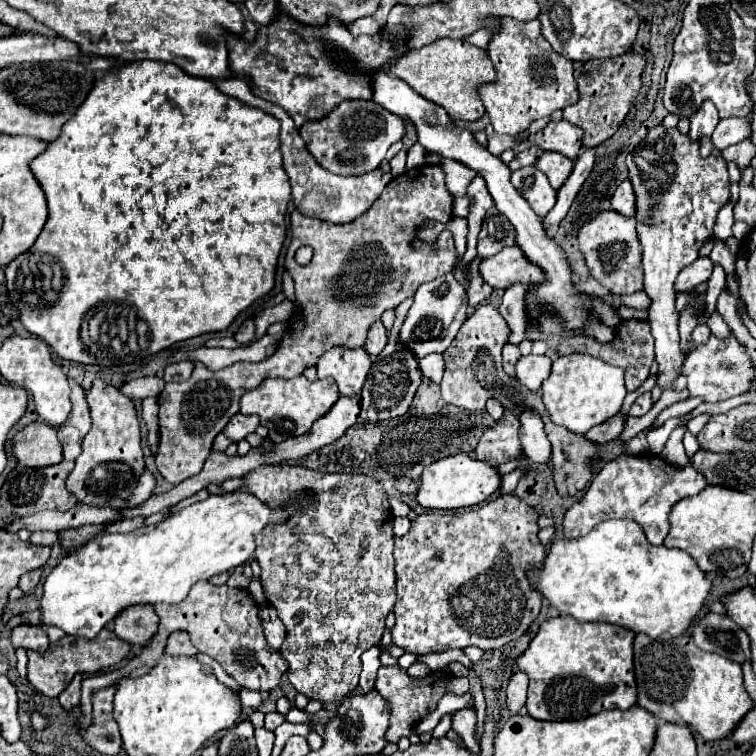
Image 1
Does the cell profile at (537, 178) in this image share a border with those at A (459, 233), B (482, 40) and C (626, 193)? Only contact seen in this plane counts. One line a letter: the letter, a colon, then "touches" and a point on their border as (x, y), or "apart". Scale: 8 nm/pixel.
A: apart
B: apart
C: apart

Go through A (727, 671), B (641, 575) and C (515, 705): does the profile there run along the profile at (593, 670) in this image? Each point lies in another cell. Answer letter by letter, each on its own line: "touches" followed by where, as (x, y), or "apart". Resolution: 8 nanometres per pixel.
A: touches (634, 670)
B: touches (597, 621)
C: touches (527, 686)

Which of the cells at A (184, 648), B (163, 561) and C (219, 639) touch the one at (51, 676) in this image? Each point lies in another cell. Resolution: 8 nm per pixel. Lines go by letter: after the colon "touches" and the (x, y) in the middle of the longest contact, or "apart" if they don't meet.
A: apart
B: touches (83, 636)
C: touches (102, 670)

